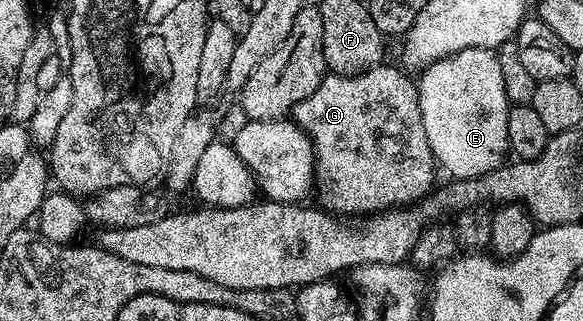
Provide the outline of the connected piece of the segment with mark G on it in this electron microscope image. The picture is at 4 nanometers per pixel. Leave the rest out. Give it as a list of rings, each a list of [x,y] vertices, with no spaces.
[[[383,63],[356,77],[341,77],[327,72],[320,87],[292,111],[294,124],[309,135],[315,154],[320,155],[316,161],[316,197],[318,193],[322,200],[321,208],[331,214],[381,213],[412,205],[435,188],[436,158],[428,143],[428,135],[424,135],[424,119],[418,106],[418,86],[405,77],[407,74],[401,68],[398,69]]]

